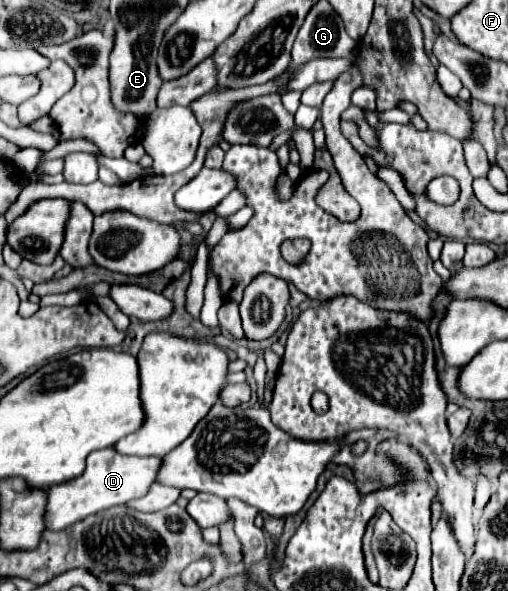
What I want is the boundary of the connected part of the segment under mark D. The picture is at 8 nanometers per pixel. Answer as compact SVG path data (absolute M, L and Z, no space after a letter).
M106 447L90 453L90 457L86 459L86 471L80 477L48 489L46 527L52 531L66 529L68 525L78 523L92 513L144 497L150 485L156 481L160 467L162 467L162 457L122 455L114 447Z

